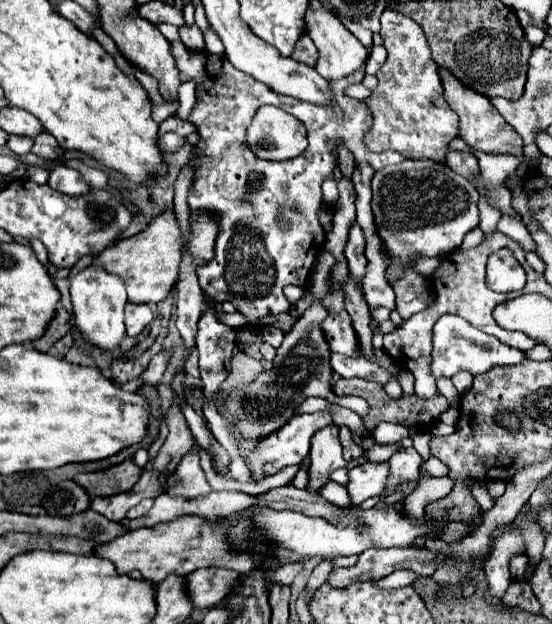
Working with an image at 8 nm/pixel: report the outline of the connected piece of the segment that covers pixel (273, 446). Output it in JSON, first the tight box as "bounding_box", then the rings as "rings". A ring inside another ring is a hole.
{"bounding_box":[246,410,334,480],"rings":[[[326,410],[326,412],[314,412],[314,414],[300,414],[300,416],[294,416],[288,424],[284,424],[280,430],[272,432],[260,446],[256,446],[246,462],[248,462],[248,468],[252,472],[252,478],[258,480],[258,478],[264,478],[268,474],[276,474],[278,470],[282,470],[284,466],[290,466],[290,464],[300,464],[304,456],[308,456],[310,452],[310,440],[312,436],[324,428],[324,426],[332,426],[334,420],[332,420],[332,412]]]}

